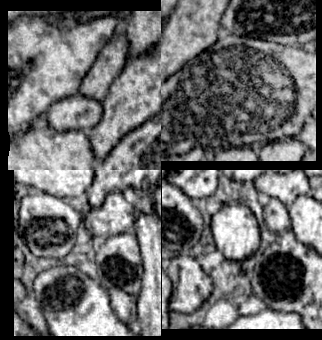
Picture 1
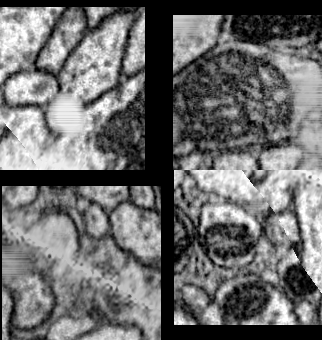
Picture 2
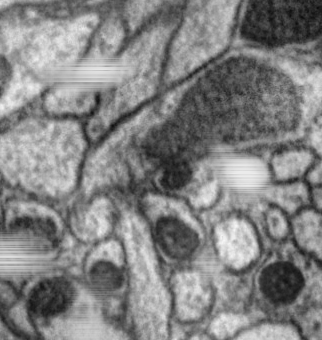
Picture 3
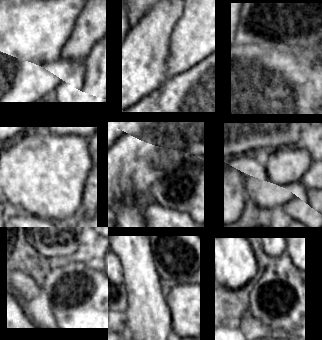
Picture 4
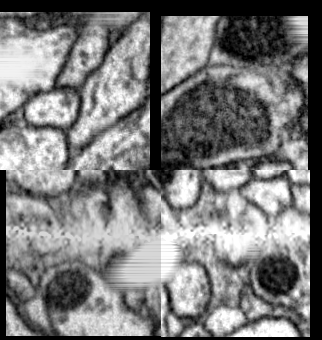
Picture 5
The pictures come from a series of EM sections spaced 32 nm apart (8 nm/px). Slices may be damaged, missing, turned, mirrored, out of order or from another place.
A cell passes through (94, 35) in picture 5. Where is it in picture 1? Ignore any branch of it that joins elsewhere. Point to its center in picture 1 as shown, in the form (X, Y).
(112, 59)

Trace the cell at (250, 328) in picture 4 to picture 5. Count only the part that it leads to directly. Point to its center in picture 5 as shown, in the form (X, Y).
(254, 308)

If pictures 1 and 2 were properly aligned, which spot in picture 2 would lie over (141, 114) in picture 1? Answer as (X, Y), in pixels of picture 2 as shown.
(95, 91)

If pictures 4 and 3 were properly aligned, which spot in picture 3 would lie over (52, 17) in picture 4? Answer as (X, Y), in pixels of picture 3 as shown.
(67, 35)

